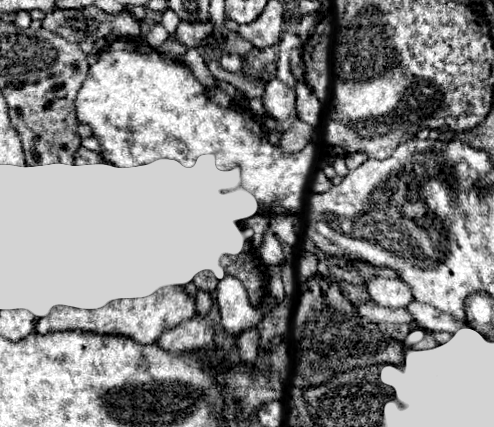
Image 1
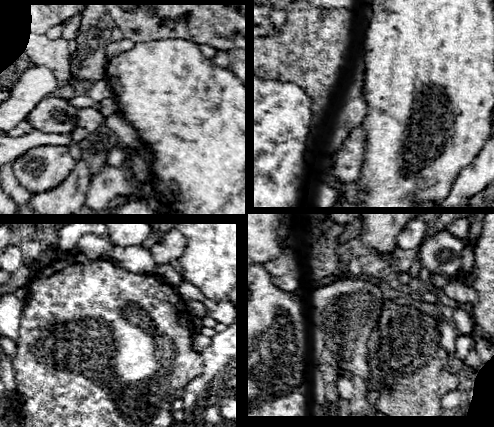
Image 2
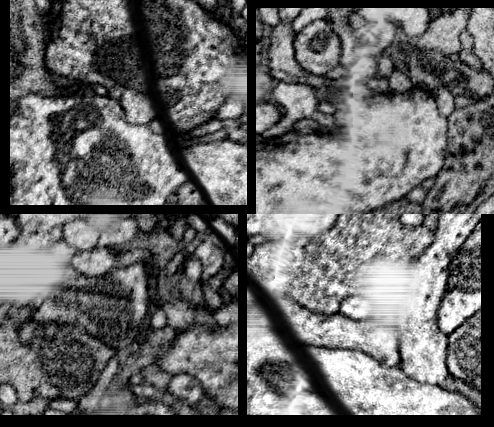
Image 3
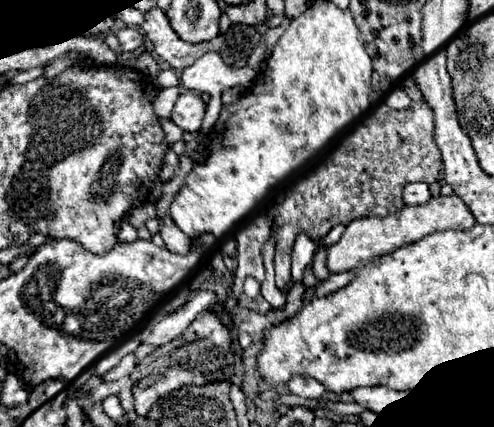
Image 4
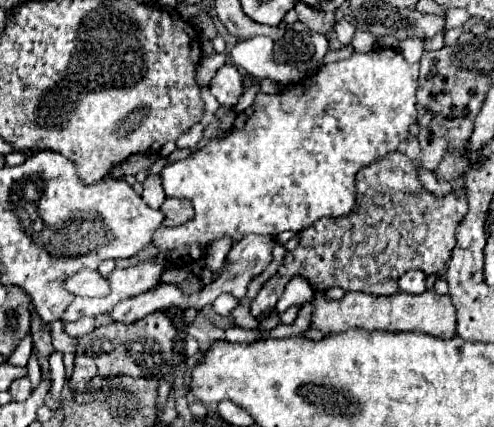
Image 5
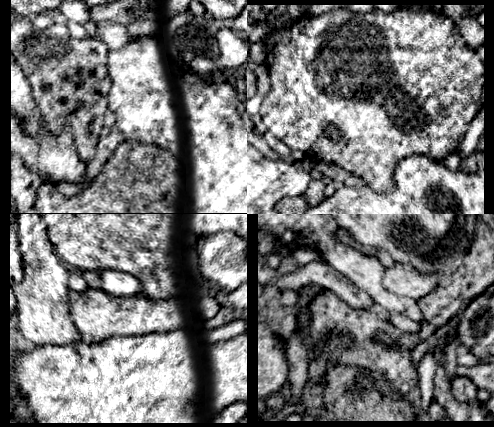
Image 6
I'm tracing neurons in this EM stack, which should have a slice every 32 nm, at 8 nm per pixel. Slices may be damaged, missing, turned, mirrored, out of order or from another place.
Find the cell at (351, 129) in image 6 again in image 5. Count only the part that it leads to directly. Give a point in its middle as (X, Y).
(99, 80)

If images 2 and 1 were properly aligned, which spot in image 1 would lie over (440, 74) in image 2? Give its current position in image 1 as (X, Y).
(98, 409)

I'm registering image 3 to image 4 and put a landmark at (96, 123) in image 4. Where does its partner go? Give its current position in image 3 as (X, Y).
(176, 64)

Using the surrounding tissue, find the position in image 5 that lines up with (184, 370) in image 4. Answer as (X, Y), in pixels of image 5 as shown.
(127, 356)

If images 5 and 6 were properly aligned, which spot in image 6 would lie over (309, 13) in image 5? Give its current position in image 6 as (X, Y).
(178, 3)

